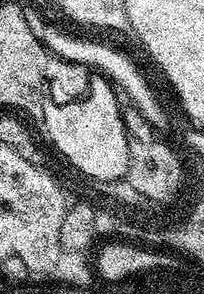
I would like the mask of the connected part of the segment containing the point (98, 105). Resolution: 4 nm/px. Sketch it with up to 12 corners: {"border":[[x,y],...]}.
{"border":[[110,79],[40,107],[76,173],[116,183],[131,141]]}

